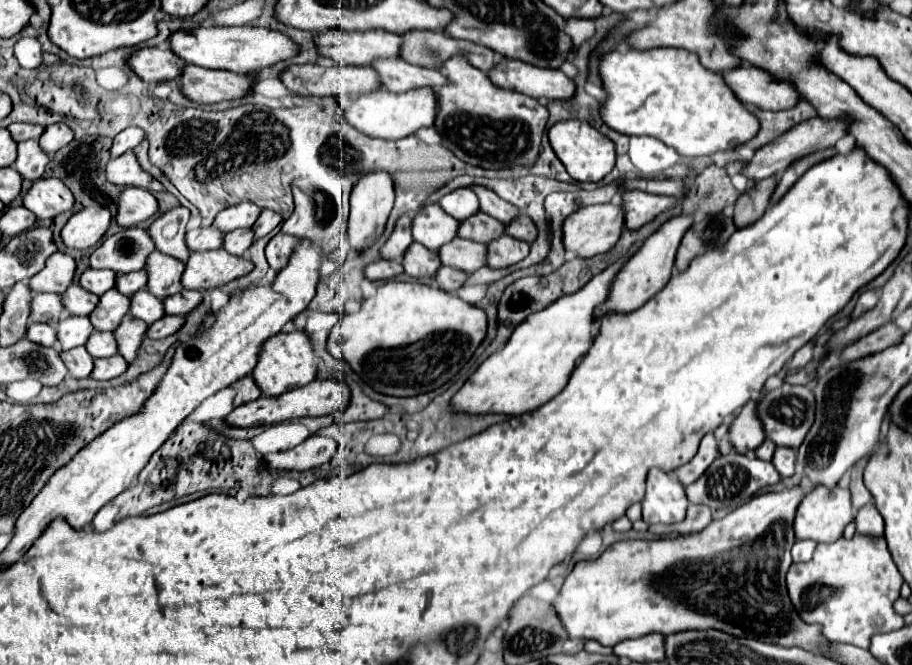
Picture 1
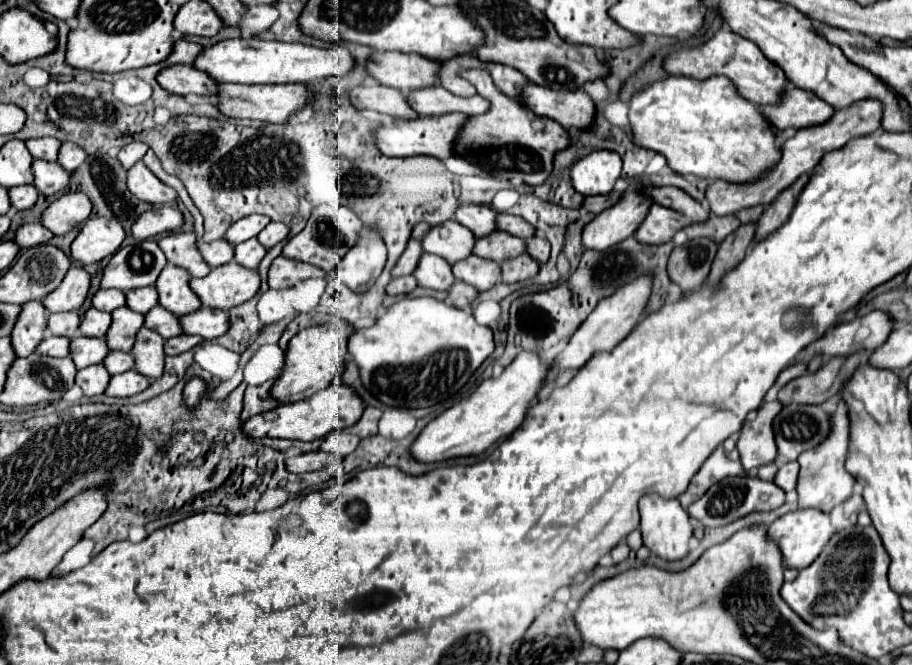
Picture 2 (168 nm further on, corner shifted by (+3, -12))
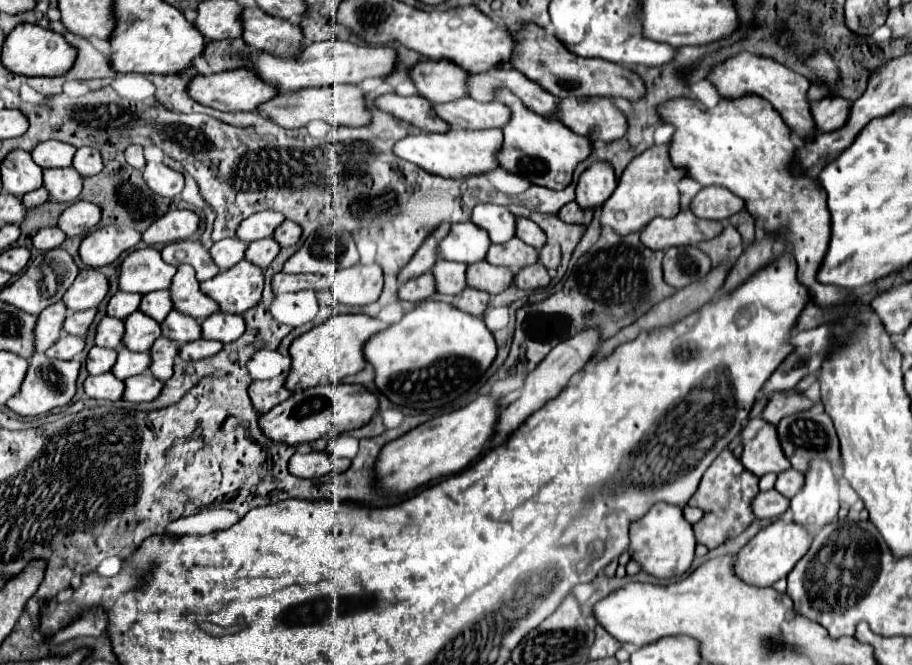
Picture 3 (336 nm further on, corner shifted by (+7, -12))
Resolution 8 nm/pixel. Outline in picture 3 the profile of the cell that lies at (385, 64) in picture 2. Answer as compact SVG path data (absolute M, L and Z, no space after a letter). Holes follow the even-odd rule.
M421 59L409 67L409 77L417 93L431 103L447 103L465 95L467 71L451 61Z

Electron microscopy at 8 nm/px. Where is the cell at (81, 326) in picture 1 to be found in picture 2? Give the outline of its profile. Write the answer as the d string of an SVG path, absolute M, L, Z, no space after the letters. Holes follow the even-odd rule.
M79 337L71 341L71 357L77 365L77 369L85 369L89 365L103 363L107 357L109 347L105 339L89 339L89 337Z

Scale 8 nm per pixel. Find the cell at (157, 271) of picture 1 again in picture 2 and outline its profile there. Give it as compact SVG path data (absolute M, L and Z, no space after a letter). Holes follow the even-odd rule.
M167 265L161 271L161 279L157 279L155 287L159 291L159 305L173 311L177 317L189 315L201 309L201 299L189 287L191 275L175 265Z

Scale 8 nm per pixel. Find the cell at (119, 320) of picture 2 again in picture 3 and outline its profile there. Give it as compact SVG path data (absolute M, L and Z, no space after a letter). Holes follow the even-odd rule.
M133 311L125 323L125 349L129 351L149 351L153 341L161 335L159 323L141 311Z

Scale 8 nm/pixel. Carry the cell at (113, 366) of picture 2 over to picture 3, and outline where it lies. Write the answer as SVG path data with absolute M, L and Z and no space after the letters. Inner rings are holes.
M121 349L119 355L117 355L117 363L113 365L113 375L117 379L127 379L127 377L133 377L133 375L139 375L143 371L147 371L149 367L149 355L147 353L133 353L129 349Z

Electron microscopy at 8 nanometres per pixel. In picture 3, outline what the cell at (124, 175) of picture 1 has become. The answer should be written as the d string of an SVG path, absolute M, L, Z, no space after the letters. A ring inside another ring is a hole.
M147 163L143 167L145 185L161 197L175 197L183 191L183 173L173 171L161 163Z

